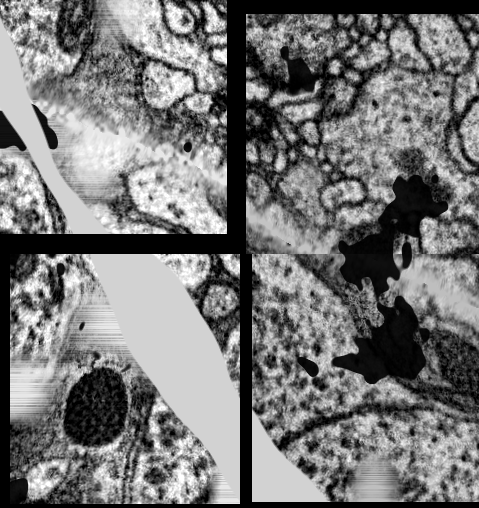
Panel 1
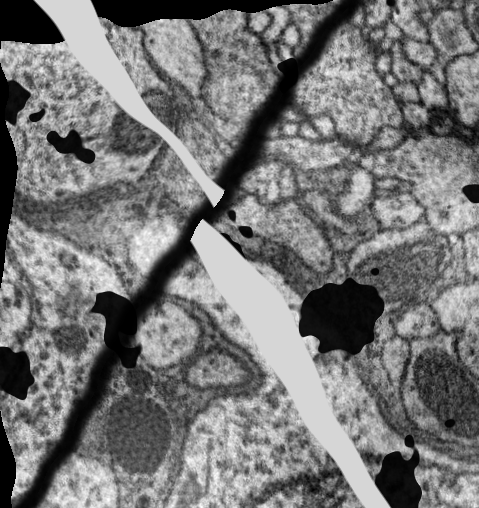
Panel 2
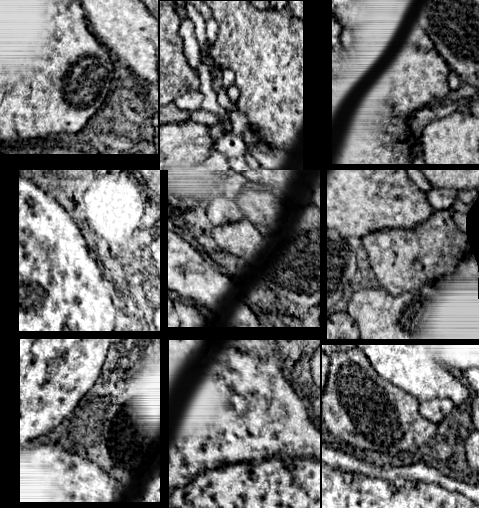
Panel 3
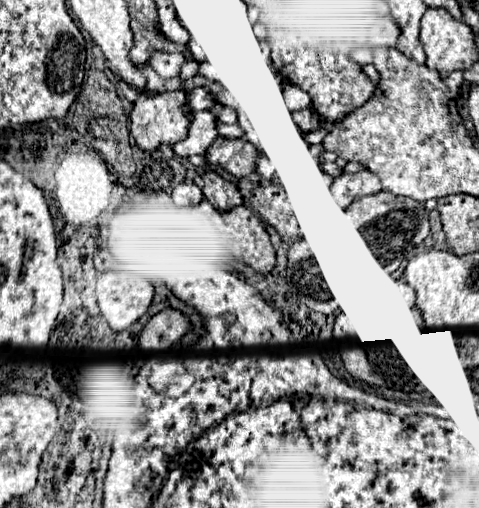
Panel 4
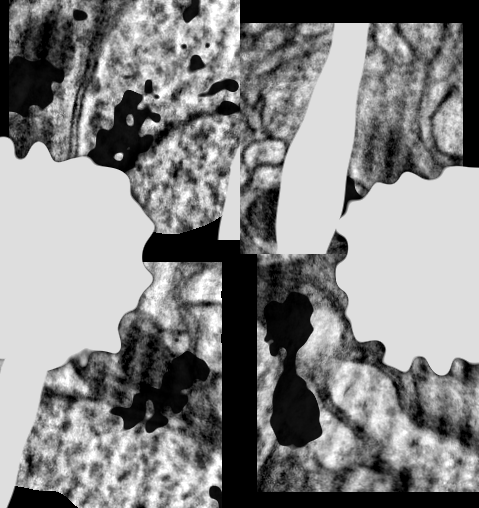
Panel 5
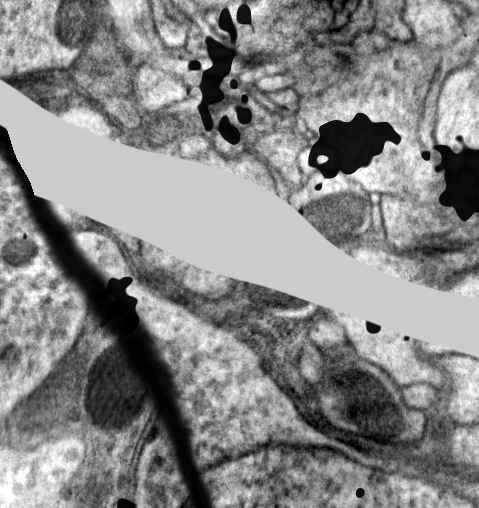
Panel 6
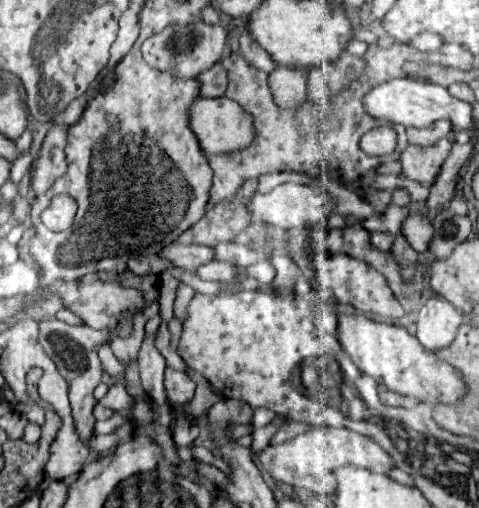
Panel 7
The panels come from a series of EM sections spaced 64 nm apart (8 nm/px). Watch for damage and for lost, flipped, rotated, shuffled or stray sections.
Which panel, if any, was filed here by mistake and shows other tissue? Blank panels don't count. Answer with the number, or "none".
7

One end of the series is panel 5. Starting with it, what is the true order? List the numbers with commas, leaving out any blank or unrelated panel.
5, 1, 6, 4, 3, 2

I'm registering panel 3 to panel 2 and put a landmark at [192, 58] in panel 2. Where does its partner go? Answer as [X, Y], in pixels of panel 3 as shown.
[139, 31]

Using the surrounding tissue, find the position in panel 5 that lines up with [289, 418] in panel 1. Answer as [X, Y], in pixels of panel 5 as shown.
[182, 101]

